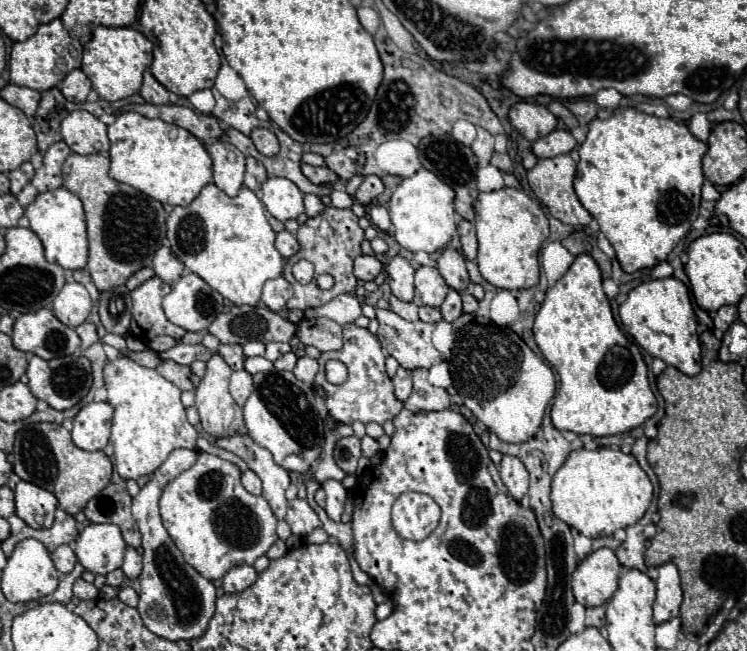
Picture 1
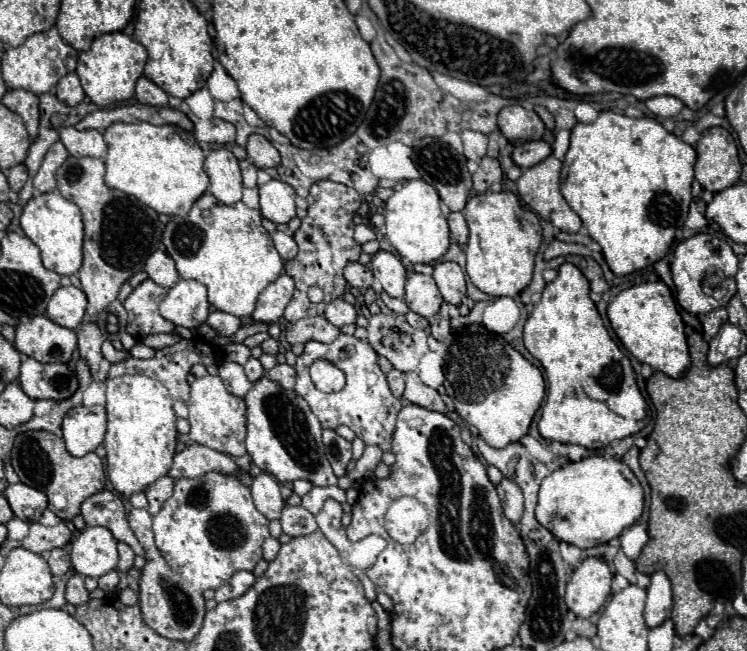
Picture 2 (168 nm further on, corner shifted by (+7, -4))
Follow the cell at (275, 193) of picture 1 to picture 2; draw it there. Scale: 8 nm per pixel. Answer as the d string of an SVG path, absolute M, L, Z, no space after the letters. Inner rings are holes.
M270 180L264 186L260 186L258 192L260 192L260 212L270 222L288 224L296 216L294 206L296 192L292 190L292 186L280 180Z

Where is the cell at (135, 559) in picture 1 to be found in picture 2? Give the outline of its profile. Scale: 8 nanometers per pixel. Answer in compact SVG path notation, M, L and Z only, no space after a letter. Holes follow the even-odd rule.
M118 544L118 554L120 554L120 562L118 562L118 572L128 572L130 568L132 568L132 564L134 564L134 552L132 552L132 548L128 548L126 544Z

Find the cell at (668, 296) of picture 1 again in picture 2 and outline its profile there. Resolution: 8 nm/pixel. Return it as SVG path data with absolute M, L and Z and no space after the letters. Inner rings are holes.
M662 280L644 282L622 290L608 306L608 320L626 350L640 362L650 364L654 370L660 370L672 378L680 378L690 366L684 322L678 314L670 288Z

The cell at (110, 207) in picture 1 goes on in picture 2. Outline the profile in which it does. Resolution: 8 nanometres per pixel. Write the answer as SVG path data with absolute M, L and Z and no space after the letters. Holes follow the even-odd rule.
M68 158L56 172L60 194L74 202L84 220L84 262L78 272L82 290L88 298L88 314L96 320L98 312L116 300L120 286L144 268L148 256L158 248L162 224L158 212L140 200L112 190L104 184L104 162L100 158Z

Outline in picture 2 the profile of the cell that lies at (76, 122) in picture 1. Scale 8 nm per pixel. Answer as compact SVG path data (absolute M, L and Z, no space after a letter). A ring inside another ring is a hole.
M66 126L60 130L60 142L66 146L68 154L76 158L106 156L106 142L100 130L78 130L76 126Z

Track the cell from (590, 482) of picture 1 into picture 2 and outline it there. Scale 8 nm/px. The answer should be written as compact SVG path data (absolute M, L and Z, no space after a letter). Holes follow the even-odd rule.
M588 456L554 470L540 484L536 518L558 540L578 548L604 544L642 516L644 490L632 470L614 458Z

